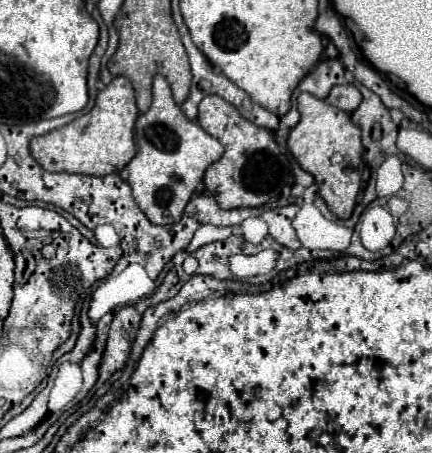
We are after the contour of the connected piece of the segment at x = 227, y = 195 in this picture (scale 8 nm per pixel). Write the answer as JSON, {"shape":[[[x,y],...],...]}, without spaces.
{"shape":[[[207,95],[199,103],[199,125],[225,145],[223,157],[205,171],[205,185],[221,205],[221,209],[261,207],[269,199],[279,197],[289,181],[291,169],[287,157],[281,153],[271,131],[247,121],[235,105],[229,105],[219,95]]]}

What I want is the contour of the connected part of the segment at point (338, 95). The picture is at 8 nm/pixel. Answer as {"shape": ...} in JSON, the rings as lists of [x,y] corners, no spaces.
{"shape":[[[337,85],[331,89],[327,101],[345,113],[353,113],[363,101],[363,95],[355,85]]]}

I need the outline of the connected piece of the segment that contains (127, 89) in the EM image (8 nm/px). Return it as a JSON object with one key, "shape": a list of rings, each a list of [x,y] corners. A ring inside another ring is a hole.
{"shape":[[[115,77],[99,95],[95,107],[75,121],[31,139],[31,155],[45,171],[65,171],[81,175],[109,175],[123,171],[135,157],[133,127],[139,117],[135,91],[127,77]]]}

